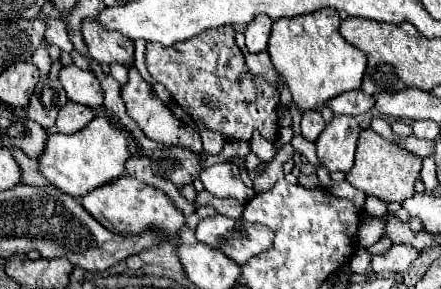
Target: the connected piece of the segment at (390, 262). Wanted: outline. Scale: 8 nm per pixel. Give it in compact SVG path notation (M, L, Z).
M393 244L385 254L373 256L371 260L371 270L373 272L403 272L415 258L419 256L419 252L407 244Z

